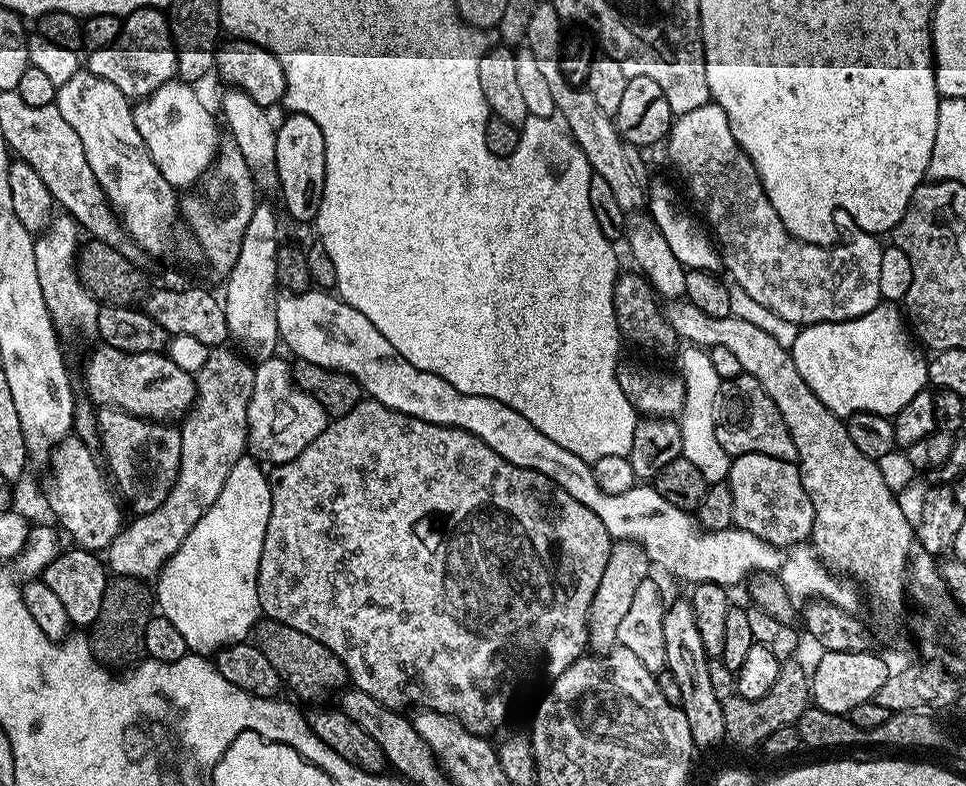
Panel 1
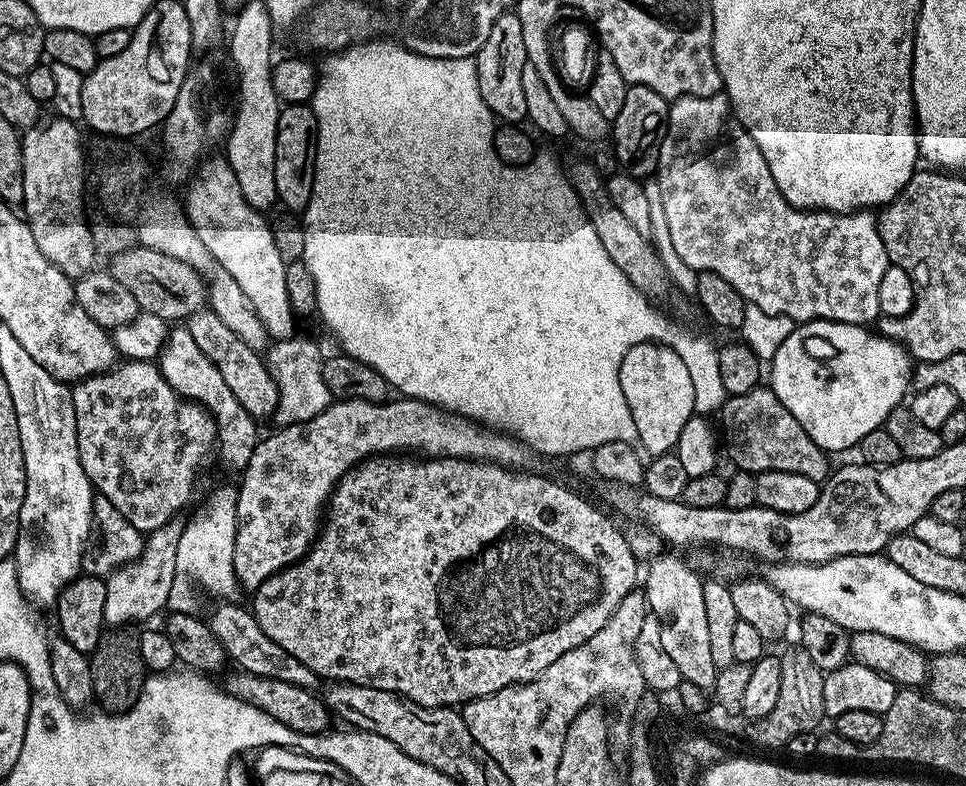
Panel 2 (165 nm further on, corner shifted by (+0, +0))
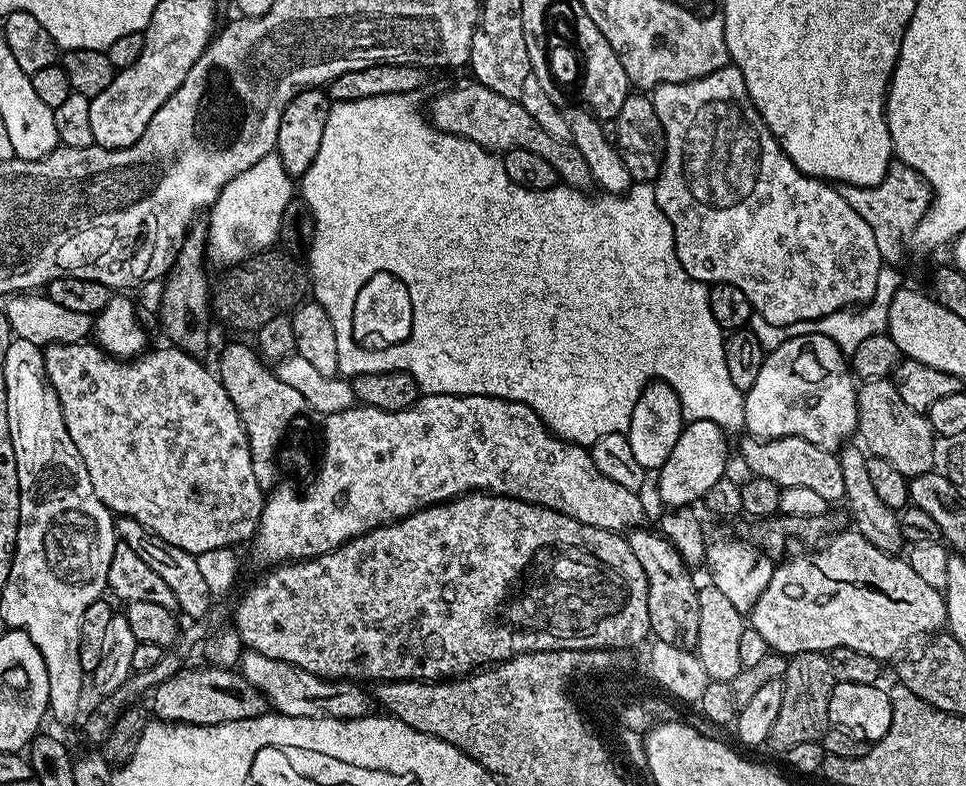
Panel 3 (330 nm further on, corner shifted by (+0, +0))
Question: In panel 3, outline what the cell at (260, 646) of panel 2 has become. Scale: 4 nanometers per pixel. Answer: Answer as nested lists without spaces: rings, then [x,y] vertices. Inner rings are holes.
[[[121,516],[116,520],[116,535],[122,543],[130,546],[130,550],[134,550],[134,554],[138,554],[138,558],[142,558],[142,562],[146,562],[146,566],[150,566],[150,570],[154,570],[154,574],[158,574],[158,578],[162,578],[162,582],[166,582],[166,586],[170,586],[170,590],[174,590],[176,608],[181,613],[184,611],[189,621],[200,622],[205,619],[203,616],[214,603],[214,597],[210,586],[206,586],[206,581],[202,579],[193,553],[178,546],[170,546],[170,542],[158,538],[158,534],[146,530],[142,522],[132,520],[129,516]]]

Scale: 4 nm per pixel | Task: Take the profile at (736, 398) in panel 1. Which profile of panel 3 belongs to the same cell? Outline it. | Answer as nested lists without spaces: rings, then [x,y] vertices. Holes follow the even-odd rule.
[[[784,436],[780,440],[762,440],[744,438],[738,448],[738,454],[750,466],[752,475],[770,478],[779,488],[803,486],[814,490],[830,502],[844,500],[844,483],[840,457],[831,448],[823,448],[814,442],[806,442],[801,436]]]

